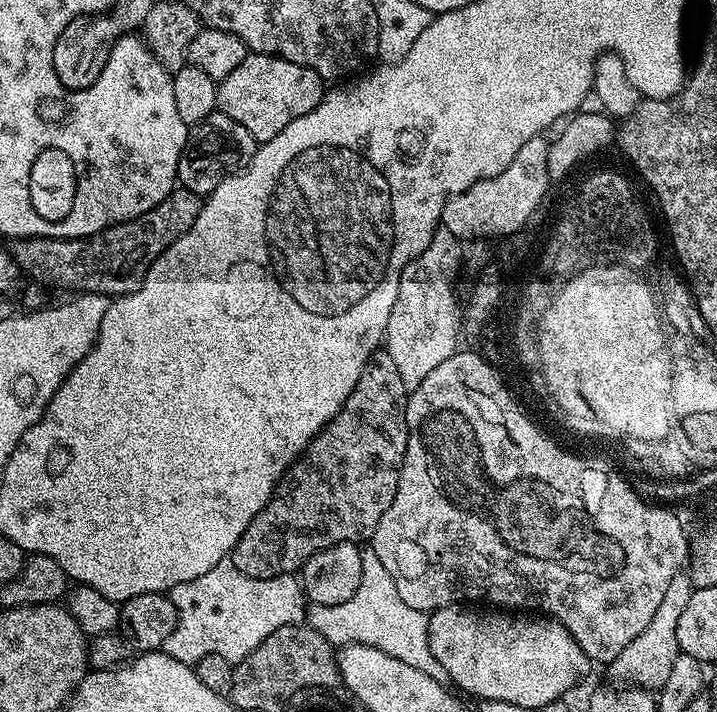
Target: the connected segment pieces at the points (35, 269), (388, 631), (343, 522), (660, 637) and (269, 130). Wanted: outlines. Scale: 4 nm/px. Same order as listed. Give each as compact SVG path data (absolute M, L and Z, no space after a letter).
M177 186L166 199L158 202L158 206L154 206L154 210L133 220L110 226L93 236L33 236L17 243L14 259L27 275L29 272L34 279L41 280L36 281L41 285L76 288L72 290L80 294L97 292L109 298L124 296L127 292L139 288L152 263L175 240L182 238L182 234L186 234L190 226L194 226L201 207L201 197Z
M371 550L362 551L362 582L358 582L358 590L354 590L353 596L346 598L346 602L338 602L338 606L309 603L306 622L334 646L374 646L390 654L390 658L398 658L398 662L406 662L406 666L414 666L414 670L430 674L430 678L445 679L442 666L428 645L428 616L402 602L398 586L394 586L394 578L390 578L390 570L382 566L382 558Z
M387 350L373 352L354 390L348 393L342 410L338 410L336 417L308 443L307 450L293 459L272 491L270 502L266 502L250 526L246 526L242 538L238 538L230 557L234 566L250 578L296 574L314 554L330 546L371 541L378 522L382 522L382 514L390 510L390 502L394 502L398 490L398 478L408 445L407 405L406 386L392 357Z
M681 574L670 578L670 587L666 589L666 595L662 597L662 603L654 613L654 618L618 658L614 658L611 664L607 665L606 672L613 676L613 681L623 682L628 686L658 690L666 682L670 669L681 654L678 646L678 618L682 618L682 610L690 603L694 589L692 587L691 575Z
M250 54L242 66L236 67L231 74L226 74L224 80L219 81L216 102L219 111L234 118L234 122L242 122L252 137L263 142L274 138L274 134L282 134L282 130L286 130L294 118L310 114L310 110L320 104L325 91L326 81L313 68L283 60L280 56Z

